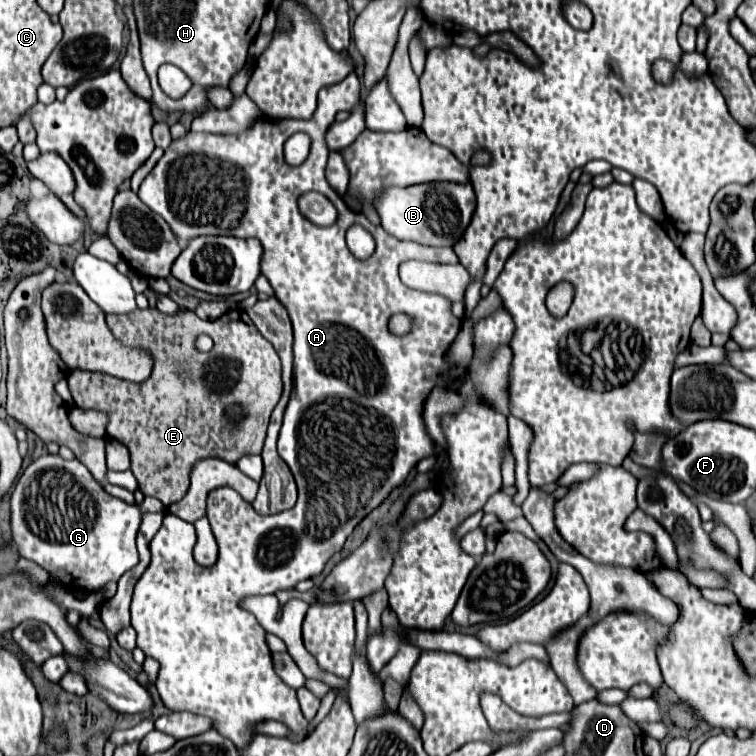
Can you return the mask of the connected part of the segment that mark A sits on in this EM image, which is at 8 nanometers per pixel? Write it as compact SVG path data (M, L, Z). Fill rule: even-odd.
M351 73L349 77L345 77L341 83L337 85L331 85L331 87L325 87L321 97L319 97L319 107L317 107L317 113L309 119L309 121L303 121L303 119L259 119L255 121L247 131L239 133L239 135L211 135L211 133L191 133L187 131L185 137L179 137L179 139L173 139L173 143L165 149L165 155L159 159L159 163L153 167L153 171L143 179L137 195L139 199L157 215L161 215L167 225L171 227L171 231L179 237L179 239L193 239L193 237L199 237L199 235L237 235L237 237L255 237L261 241L263 245L263 259L261 259L261 273L269 279L273 291L275 291L275 297L283 303L283 307L287 309L289 317L291 317L291 323L293 323L293 391L291 391L291 399L289 399L289 405L285 409L285 417L283 417L283 427L281 427L281 433L279 433L279 443L277 443L277 449L279 449L279 455L281 459L289 465L293 477L295 477L295 483L297 483L297 489L299 489L299 499L295 503L293 509L287 509L287 511L281 511L281 513L275 513L275 515L259 515L255 513L255 509L251 507L251 503L247 503L237 491L229 489L229 487L221 487L221 489L213 489L213 493L209 493L207 497L207 519L211 523L211 531L215 535L215 541L218 545L218 559L217 563L213 567L201 567L195 563L193 559L193 545L195 545L195 531L193 531L193 525L181 521L179 517L171 515L171 513L165 513L163 517L163 525L159 529L159 533L155 535L155 539L151 541L151 565L147 567L147 571L143 573L143 577L137 581L135 585L135 593L133 593L133 603L131 603L131 625L133 629L137 631L137 647L147 655L147 657L153 657L159 661L161 669L159 669L159 677L155 681L155 687L159 691L159 697L163 701L163 705L171 711L191 711L195 715L203 715L203 717L209 717L213 721L213 729L219 731L223 737L231 739L235 743L237 749L245 749L251 741L251 737L255 735L255 725L261 723L261 721L279 721L283 723L291 735L287 735L289 741L293 743L299 743L303 741L303 737L307 735L307 719L303 717L301 713L301 707L299 707L299 699L297 699L297 691L291 689L289 685L285 685L279 675L273 671L273 659L271 659L271 651L267 647L267 641L265 641L265 631L263 627L253 619L251 613L245 613L241 607L239 607L239 601L245 597L245 595L273 595L277 591L291 591L295 589L295 585L303 579L311 579L315 575L319 575L325 567L325 563L331 559L333 553L341 551L343 549L343 543L345 539L353 533L353 529L363 521L365 515L369 515L373 509L377 509L389 495L395 487L399 487L409 471L425 457L431 457L435 455L435 443L433 439L429 437L427 433L427 427L423 423L423 407L425 407L425 401L429 397L429 393L441 385L441 387L447 387L451 391L457 393L457 385L461 385L461 381L465 381L467 377L467 369L463 365L453 365L447 361L447 351L451 347L451 343L455 341L459 329L461 329L461 321L451 313L451 301L441 297L441 295L433 295L433 293L421 293L417 289L409 289L401 283L399 279L399 265L403 261L409 261L409 259L417 259L417 261L429 261L429 263L459 263L455 251L451 247L427 247L427 245L419 245L419 243L411 243L411 241L397 241L395 237L391 237L389 233L385 233L381 227L375 227L369 223L369 219L363 215L363 213L355 213L351 211L343 197L337 195L331 185L327 183L325 179L325 165L327 165L327 155L329 155L329 149L327 149L327 143L325 143L325 133L329 129L329 125L335 121L335 113L339 111L349 111L353 109L353 105L359 101L359 91L361 91L361 81L357 79L355 73ZM293 133L307 133L311 137L311 151L309 151L309 157L305 159L305 163L301 163L299 167L291 167L285 163L283 159L283 143L293 135ZM305 191L319 191L323 193L337 209L337 221L329 227L319 227L319 225L313 225L311 221L307 221L301 213L299 213L299 207L297 207L297 199L301 193ZM351 225L361 225L365 227L373 239L375 239L375 253L365 259L365 261L359 261L351 255L351 251L347 249L345 245L345 233ZM395 313L405 313L411 317L413 321L413 329L411 333L407 335L393 335L389 331L389 317L395 315Z

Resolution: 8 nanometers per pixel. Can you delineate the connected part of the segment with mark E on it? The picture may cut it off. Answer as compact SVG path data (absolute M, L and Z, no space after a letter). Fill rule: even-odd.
M149 307L149 309L135 309L133 313L125 313L125 315L111 315L111 313L109 313L109 315L107 315L107 325L109 325L109 329L113 331L113 335L115 335L119 341L139 341L139 349L145 349L145 351L149 351L149 353L153 355L155 367L153 367L151 377L149 377L147 381L143 381L143 383L129 383L129 381L123 381L123 379L117 379L117 377L111 377L111 375L105 375L105 373L93 373L93 371L71 371L69 377L67 377L67 381L69 381L69 391L71 391L73 401L75 401L77 407L83 407L83 409L101 409L101 411L105 411L105 413L109 415L107 437L117 439L119 443L123 443L123 445L129 449L131 459L133 459L133 475L137 477L137 483L139 483L141 493L143 493L143 495L157 497L165 507L169 507L171 503L181 501L183 495L187 493L187 489L189 489L189 471L191 471L191 467L193 467L195 461L207 459L207 457L221 457L221 459L225 459L227 463L237 463L243 455L261 453L261 449L263 449L263 441L265 441L269 417L271 417L271 411L275 409L275 405L277 405L277 401L279 401L279 397L281 397L281 389L283 389L283 383L281 383L281 361L279 361L279 355L275 353L273 345L257 331L257 327L255 327L253 323L247 323L247 321L251 321L251 319L249 319L249 315L247 315L243 309L229 311L229 313L225 313L223 317L215 319L215 321L203 321L203 319L199 319L199 317L197 317L193 311L189 311L189 309L185 309L185 311L181 311L181 313L173 315L173 317L165 317L163 313L157 313L157 309L151 309L151 307ZM201 333L213 337L213 343L215 343L215 345L213 345L213 349L211 349L209 353L199 353L199 351L195 349L195 345L193 345L195 339L197 339L197 335L201 335ZM179 359L185 361L185 365L189 365L189 377L185 377L185 379L181 379L181 375L177 373L177 361L179 361ZM229 405L241 405L241 409L243 409L243 413L245 413L245 419L241 421L239 427L231 427L229 419L225 417L225 409L227 409Z

